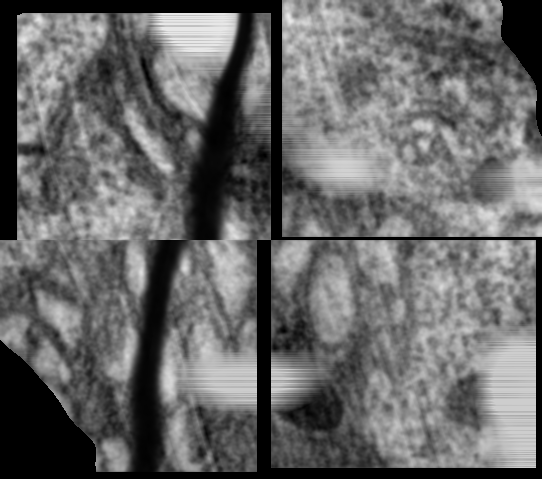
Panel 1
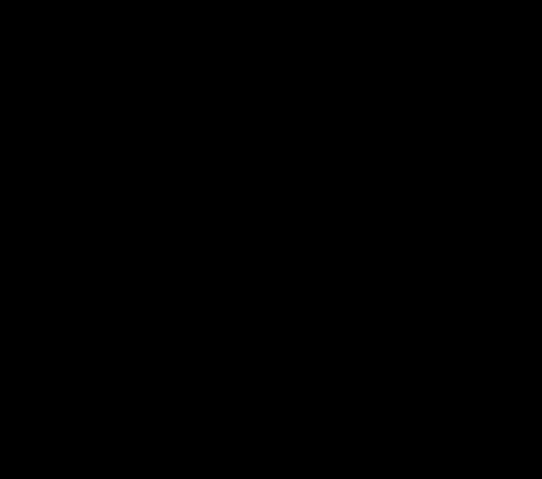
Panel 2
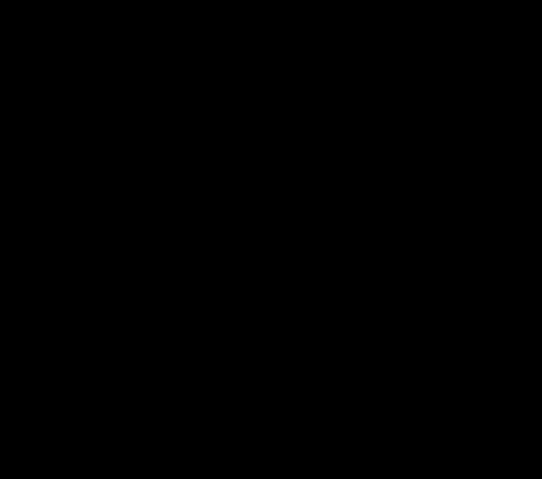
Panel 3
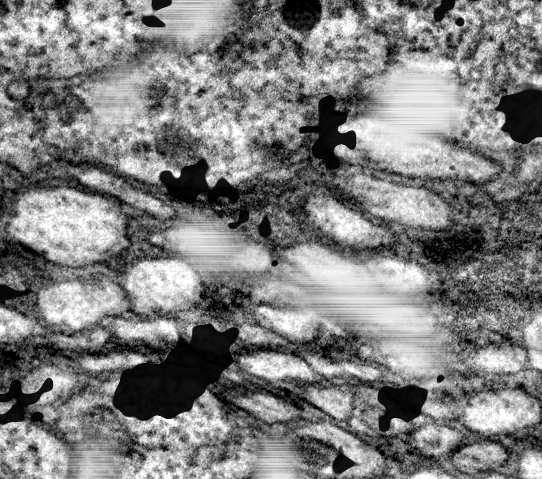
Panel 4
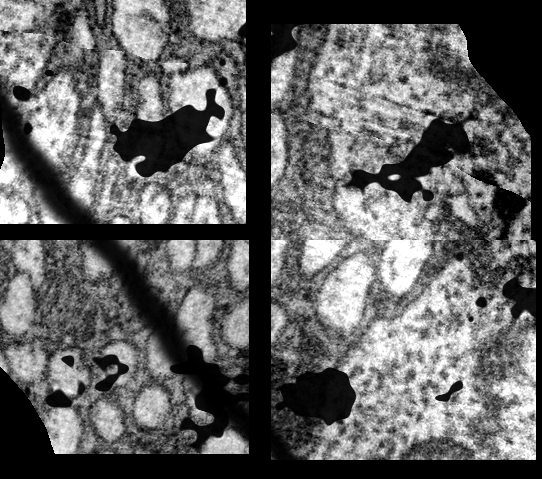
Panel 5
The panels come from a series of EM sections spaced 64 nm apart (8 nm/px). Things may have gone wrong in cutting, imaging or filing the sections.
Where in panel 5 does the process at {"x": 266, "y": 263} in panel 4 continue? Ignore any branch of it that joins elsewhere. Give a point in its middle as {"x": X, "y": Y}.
{"x": 238, "y": 191}

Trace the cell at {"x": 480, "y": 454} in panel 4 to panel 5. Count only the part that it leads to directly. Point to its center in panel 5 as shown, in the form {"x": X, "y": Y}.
{"x": 107, "y": 420}

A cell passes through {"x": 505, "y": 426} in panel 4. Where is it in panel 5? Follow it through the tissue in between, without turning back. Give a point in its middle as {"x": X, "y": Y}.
{"x": 150, "y": 408}

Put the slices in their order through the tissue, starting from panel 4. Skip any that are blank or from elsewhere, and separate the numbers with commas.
4, 1, 5

